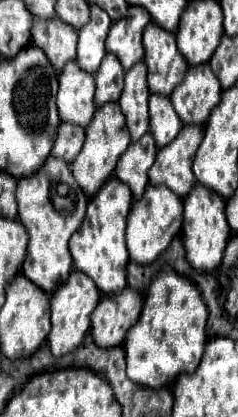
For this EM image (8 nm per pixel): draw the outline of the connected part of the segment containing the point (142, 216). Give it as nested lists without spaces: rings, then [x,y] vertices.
[[[148,184],[148,190],[144,190],[144,196],[132,204],[132,214],[128,214],[128,230],[126,230],[126,242],[128,242],[128,254],[132,262],[138,264],[150,264],[156,260],[172,242],[172,238],[180,232],[182,226],[182,200],[172,194],[166,186],[152,186]]]

